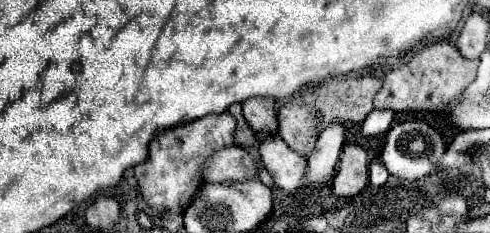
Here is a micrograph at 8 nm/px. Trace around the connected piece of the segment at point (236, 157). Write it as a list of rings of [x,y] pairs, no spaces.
[[[225,146],[207,156],[203,166],[205,182],[249,180],[257,176],[257,160],[239,146]]]

